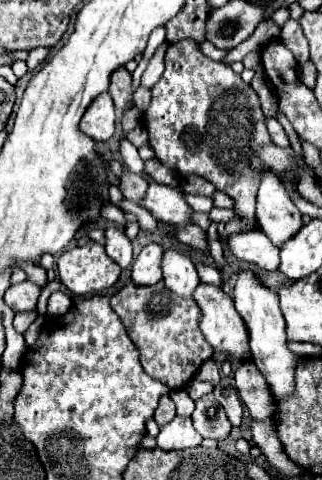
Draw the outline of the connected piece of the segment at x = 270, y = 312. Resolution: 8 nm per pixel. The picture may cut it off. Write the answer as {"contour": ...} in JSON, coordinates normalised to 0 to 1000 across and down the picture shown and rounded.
{"contour":[[[755,563],[736,579],[736,592],[730,592],[730,642],[736,642],[736,650],[748,654],[748,663],[767,679],[773,725],[780,725],[780,738],[786,738],[786,754],[798,758],[811,779],[823,783],[848,829],[854,833],[898,829],[916,813],[916,767],[947,742],[929,742],[929,738],[904,733],[898,721],[891,721],[885,663],[873,654],[860,613],[842,608],[835,600],[823,600],[786,567]]]}

